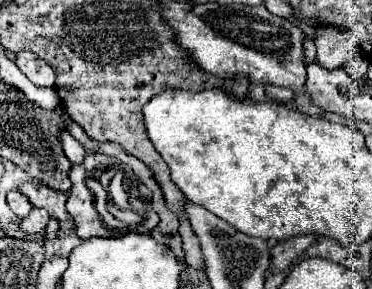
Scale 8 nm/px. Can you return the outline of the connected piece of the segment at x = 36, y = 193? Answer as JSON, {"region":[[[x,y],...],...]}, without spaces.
{"region":[[[28,182],[20,188],[20,192],[26,194],[26,198],[30,198],[34,206],[48,210],[50,216],[60,222],[62,230],[74,230],[76,228],[74,218],[70,218],[66,206],[64,206],[66,204],[66,194],[62,194],[58,190],[52,190],[48,186],[40,184],[40,182]]]}

